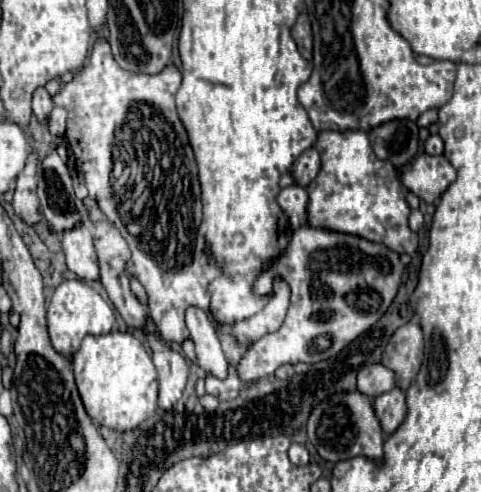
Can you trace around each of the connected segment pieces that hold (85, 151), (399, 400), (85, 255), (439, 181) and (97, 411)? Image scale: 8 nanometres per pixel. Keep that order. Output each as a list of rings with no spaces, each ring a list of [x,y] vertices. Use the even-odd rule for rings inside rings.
[[[99,39],[95,45],[93,45],[93,51],[91,51],[91,57],[89,57],[89,65],[85,65],[75,77],[71,83],[67,83],[63,87],[63,91],[53,97],[55,105],[61,105],[67,109],[67,133],[65,133],[65,139],[69,143],[69,149],[75,157],[75,167],[79,169],[79,173],[83,173],[85,177],[85,183],[89,185],[89,197],[93,197],[101,211],[107,215],[109,221],[113,221],[117,225],[117,229],[121,231],[121,235],[125,237],[125,241],[129,243],[129,249],[131,249],[131,261],[127,263],[127,271],[131,275],[135,275],[139,279],[139,283],[145,287],[147,291],[147,297],[149,297],[149,315],[159,331],[159,335],[163,337],[163,341],[167,343],[183,343],[185,339],[189,339],[189,331],[185,327],[185,311],[189,307],[201,307],[209,321],[217,327],[217,321],[215,321],[215,315],[211,313],[211,299],[209,299],[209,283],[217,277],[221,277],[221,269],[209,261],[209,255],[205,251],[205,237],[201,233],[197,233],[197,223],[201,223],[201,187],[199,187],[199,179],[197,179],[197,165],[195,165],[195,157],[193,157],[193,151],[191,151],[191,145],[189,145],[189,139],[187,139],[187,133],[177,117],[177,111],[175,111],[175,95],[181,87],[181,73],[177,71],[177,67],[169,65],[165,67],[159,75],[143,75],[143,73],[135,73],[135,71],[123,71],[113,55],[111,55],[111,49],[109,49],[109,43],[105,39]]]
[[[395,387],[383,395],[379,395],[375,401],[373,401],[373,407],[375,407],[375,415],[381,423],[381,429],[385,435],[391,435],[399,425],[401,421],[405,419],[407,415],[407,405],[405,405],[405,393]]]
[[[81,225],[63,233],[63,251],[67,257],[67,267],[85,281],[99,281],[97,253],[93,251],[93,235]]]
[[[419,155],[399,169],[403,185],[425,203],[437,203],[455,179],[453,165],[443,155]]]
[[[113,331],[107,335],[87,335],[73,355],[75,381],[89,417],[115,431],[139,427],[157,407],[157,373],[151,355],[131,333]]]

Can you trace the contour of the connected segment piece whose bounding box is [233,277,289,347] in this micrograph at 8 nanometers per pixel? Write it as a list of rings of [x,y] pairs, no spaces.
[[[275,277],[273,295],[269,303],[257,315],[233,325],[235,343],[241,343],[241,347],[249,347],[257,343],[257,339],[261,339],[263,335],[277,331],[287,315],[287,309],[289,309],[289,285],[285,283],[285,279]]]

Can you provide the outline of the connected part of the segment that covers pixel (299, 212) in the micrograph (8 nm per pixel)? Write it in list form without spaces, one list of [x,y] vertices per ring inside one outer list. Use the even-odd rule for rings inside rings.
[[[289,185],[277,195],[279,207],[287,213],[291,229],[299,229],[305,223],[305,207],[307,207],[307,191],[299,185]]]

